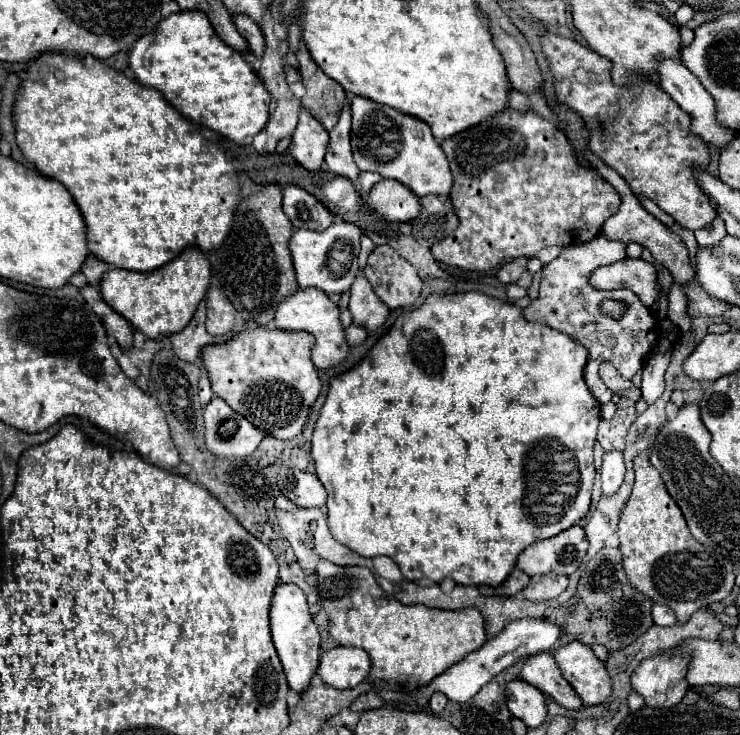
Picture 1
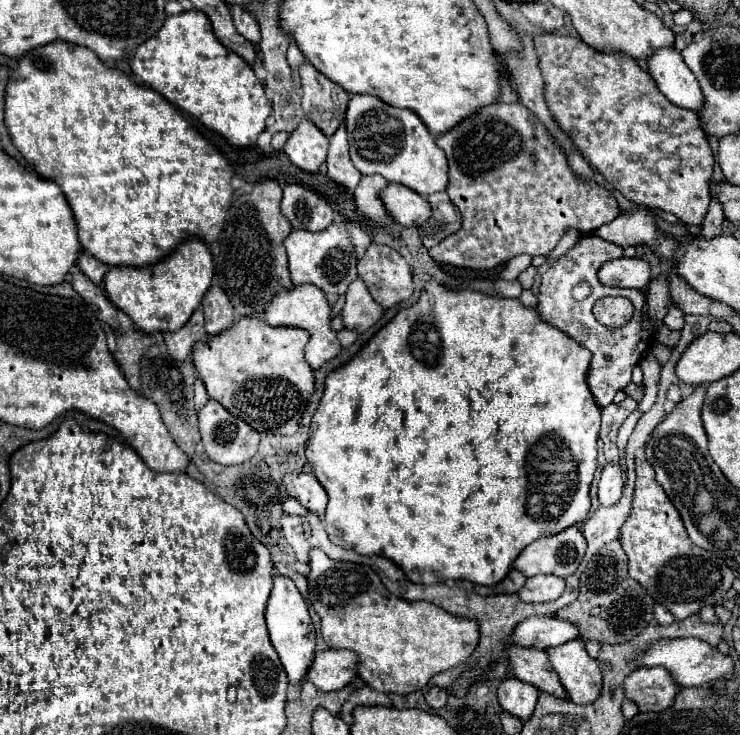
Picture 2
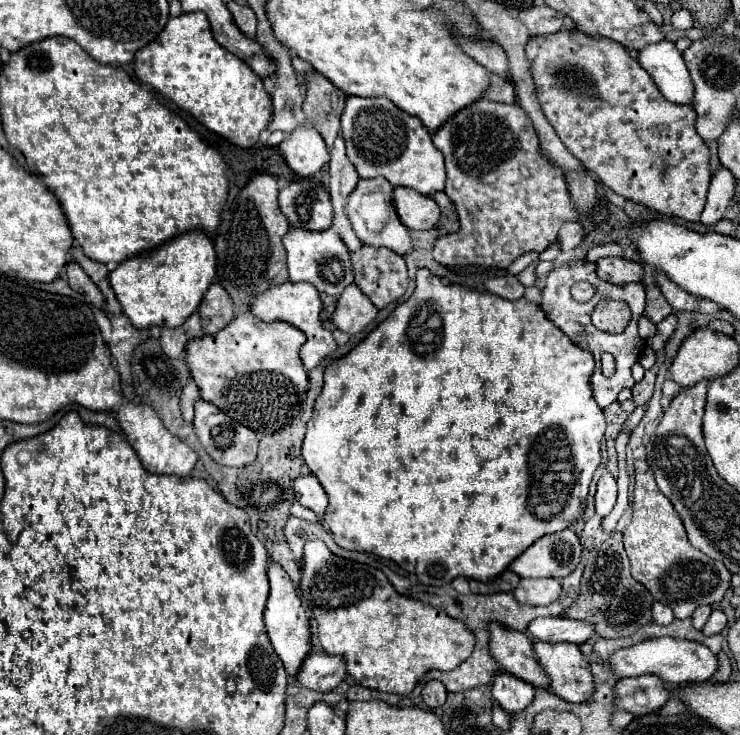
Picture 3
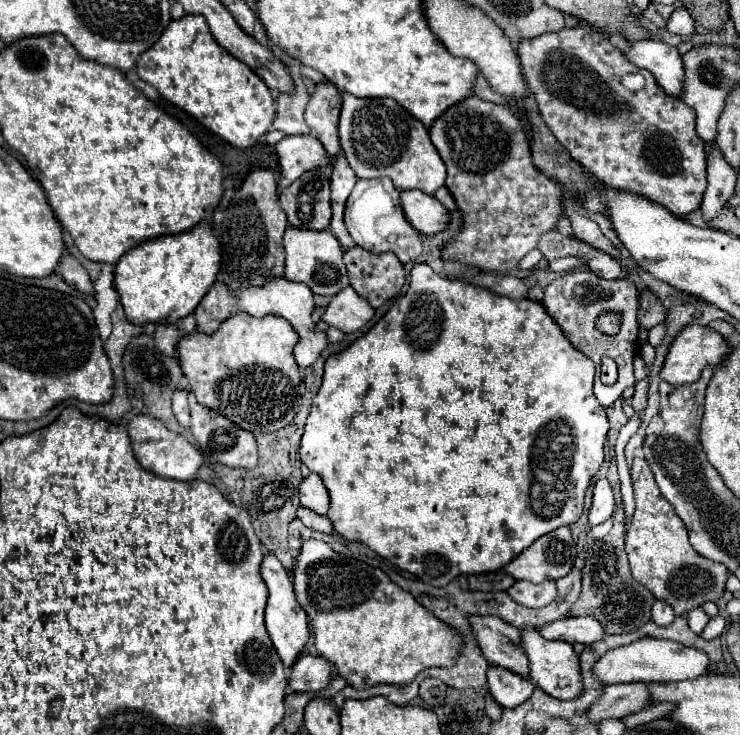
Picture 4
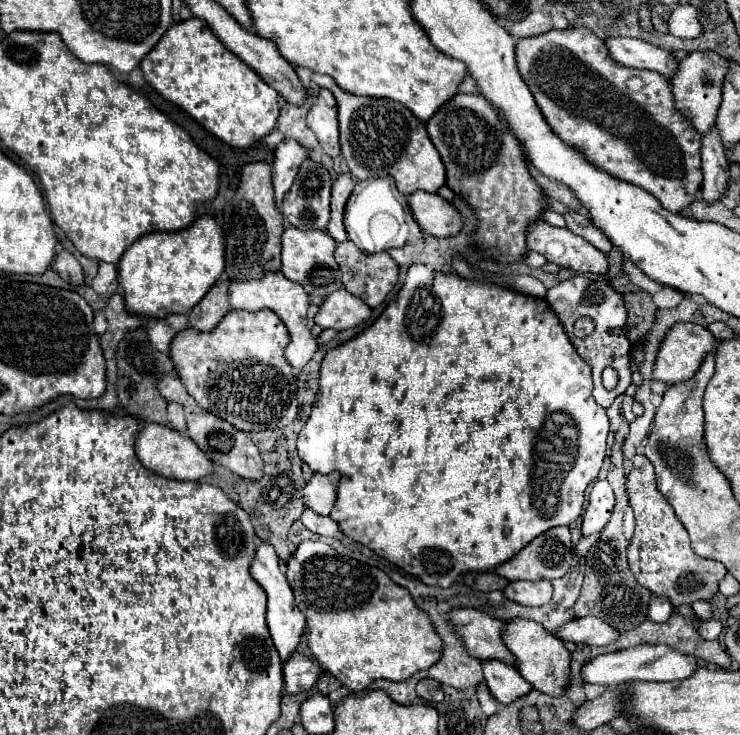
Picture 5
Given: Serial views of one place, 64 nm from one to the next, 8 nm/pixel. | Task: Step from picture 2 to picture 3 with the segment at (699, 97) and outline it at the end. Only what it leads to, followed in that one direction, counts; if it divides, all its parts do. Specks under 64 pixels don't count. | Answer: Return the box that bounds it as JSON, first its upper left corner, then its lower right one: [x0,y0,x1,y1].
[638,42,694,104]

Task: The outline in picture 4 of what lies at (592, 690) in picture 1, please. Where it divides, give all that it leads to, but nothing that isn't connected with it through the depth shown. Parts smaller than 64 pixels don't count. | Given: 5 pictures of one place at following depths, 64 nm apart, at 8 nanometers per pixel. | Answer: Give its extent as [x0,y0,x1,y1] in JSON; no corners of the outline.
[522,628,584,700]

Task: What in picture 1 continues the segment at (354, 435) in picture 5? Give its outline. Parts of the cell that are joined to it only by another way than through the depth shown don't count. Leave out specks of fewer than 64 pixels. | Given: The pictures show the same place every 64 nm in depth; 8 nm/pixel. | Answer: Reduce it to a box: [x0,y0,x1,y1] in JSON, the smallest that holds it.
[312,292,600,586]

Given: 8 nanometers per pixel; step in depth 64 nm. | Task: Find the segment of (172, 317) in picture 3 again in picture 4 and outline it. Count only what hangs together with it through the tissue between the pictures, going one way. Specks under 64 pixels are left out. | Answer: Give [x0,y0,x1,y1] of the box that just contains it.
[114,222,220,324]

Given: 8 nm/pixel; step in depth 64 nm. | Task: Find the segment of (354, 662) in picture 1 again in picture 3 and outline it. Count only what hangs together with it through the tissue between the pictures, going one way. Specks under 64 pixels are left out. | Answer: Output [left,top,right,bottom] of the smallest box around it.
[298,654,348,692]

